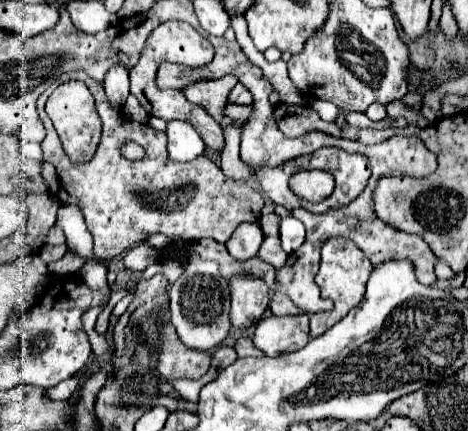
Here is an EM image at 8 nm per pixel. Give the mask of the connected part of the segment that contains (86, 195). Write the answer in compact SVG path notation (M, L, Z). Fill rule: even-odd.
M66 72L58 80L84 80L90 90L94 90L96 96L96 110L100 112L100 120L104 126L102 140L98 144L98 150L90 162L84 164L72 164L72 160L64 154L62 142L52 126L50 120L46 120L46 140L42 142L42 178L48 184L48 190L60 198L64 204L76 204L82 208L88 232L94 238L94 258L96 260L112 260L120 254L124 254L128 248L144 242L150 234L166 234L168 238L176 240L182 238L186 242L192 240L202 240L202 238L214 238L218 242L226 242L234 228L242 222L256 222L260 218L260 210L264 206L264 198L260 192L250 188L246 182L236 182L230 180L222 174L222 170L208 158L200 156L192 162L172 162L168 158L168 148L166 148L166 134L156 132L152 126L142 126L126 120L124 126L120 126L120 120L124 118L118 110L110 110L108 98L104 92L104 86L92 80L84 72ZM120 138L130 138L132 142L140 144L144 148L144 158L142 160L128 160L120 156Z

